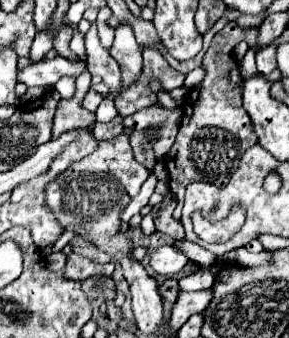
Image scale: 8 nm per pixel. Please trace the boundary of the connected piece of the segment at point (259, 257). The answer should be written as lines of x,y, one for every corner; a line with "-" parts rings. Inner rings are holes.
245,247
237,249
237,263
245,267
257,267
257,265
267,265
271,263
271,253
261,251
261,253
249,253

